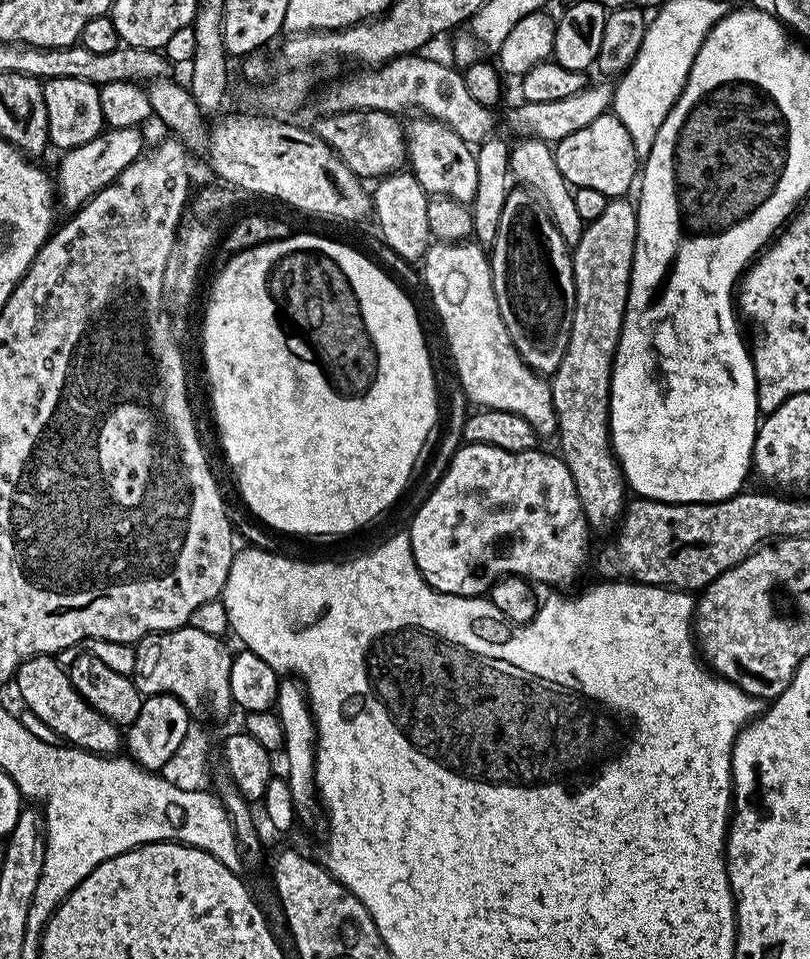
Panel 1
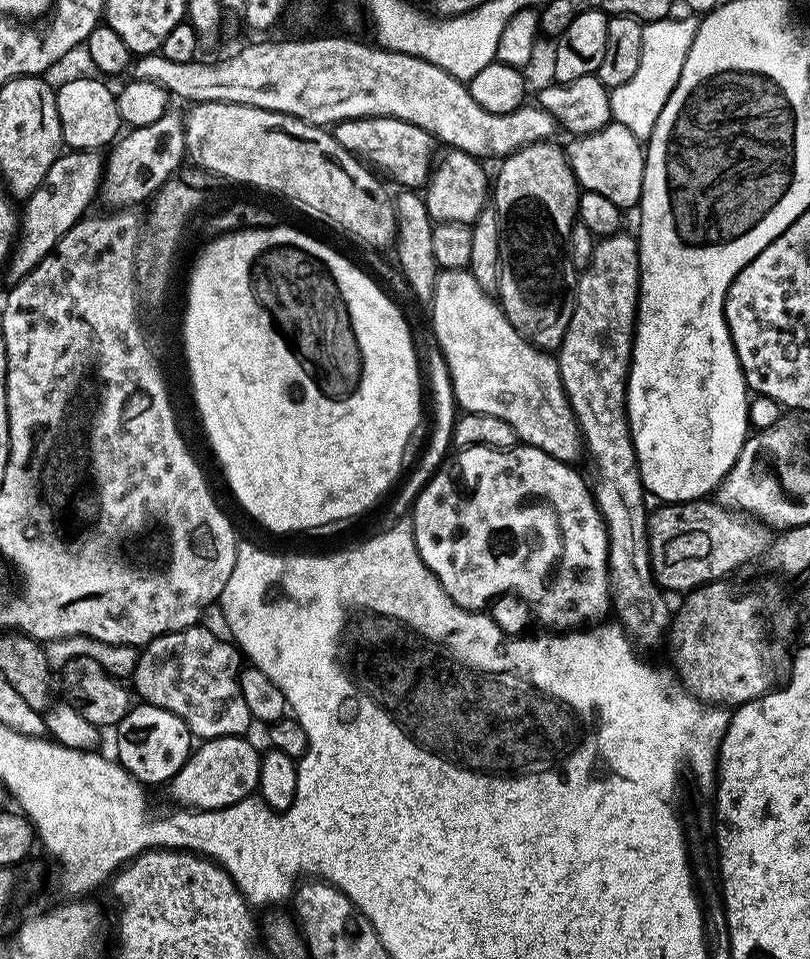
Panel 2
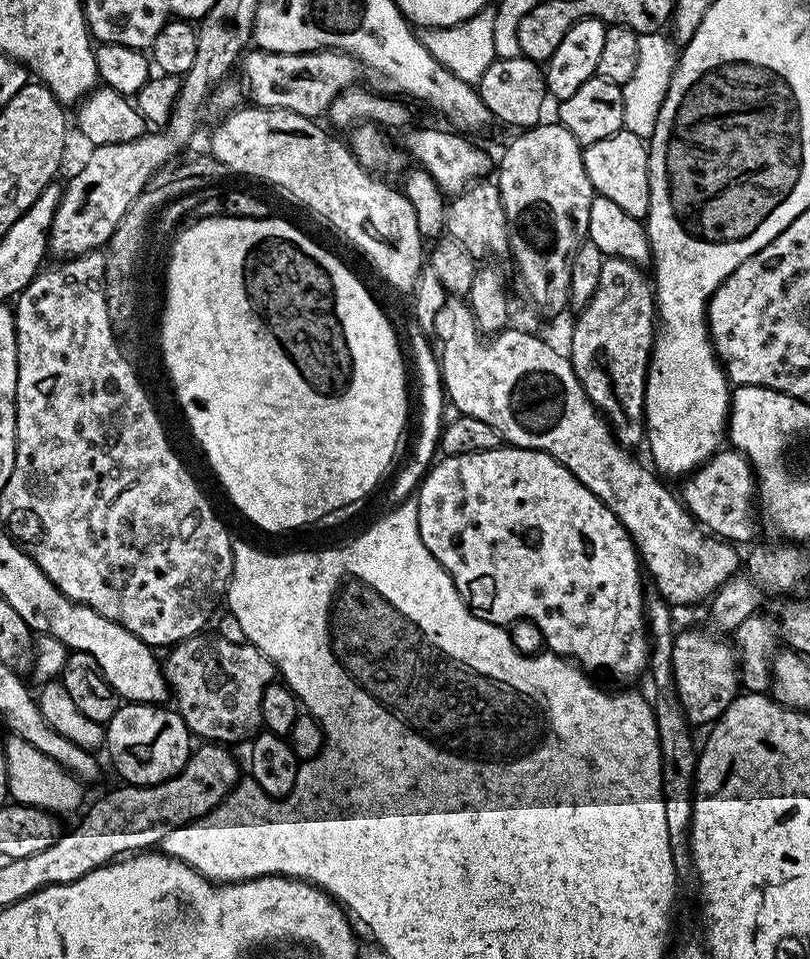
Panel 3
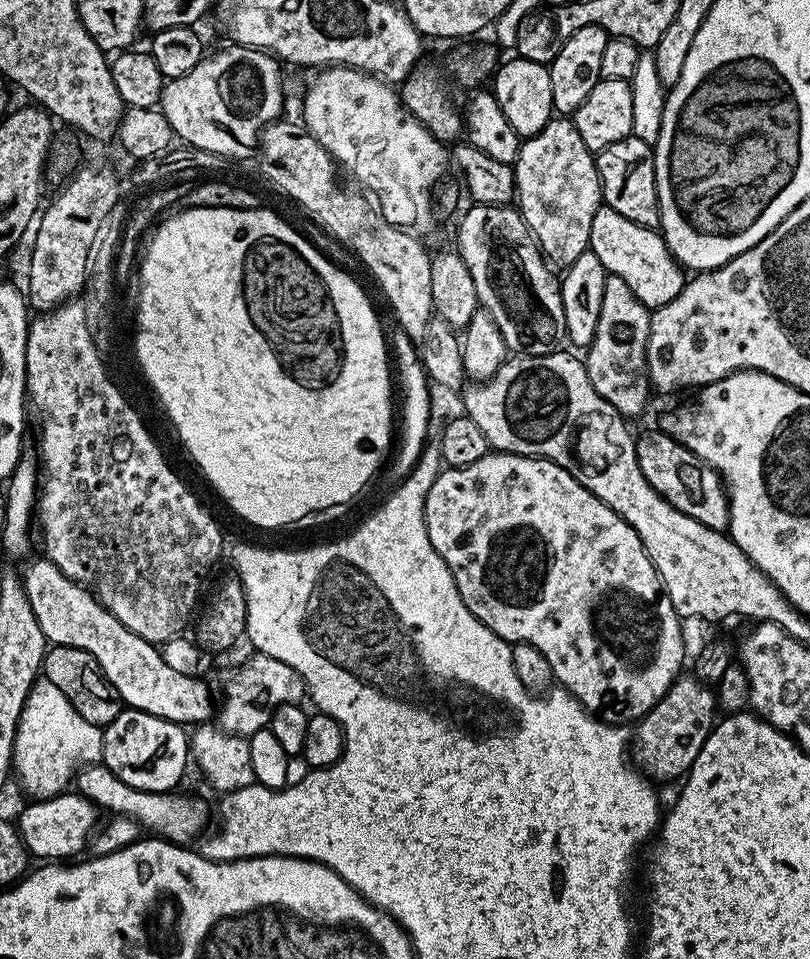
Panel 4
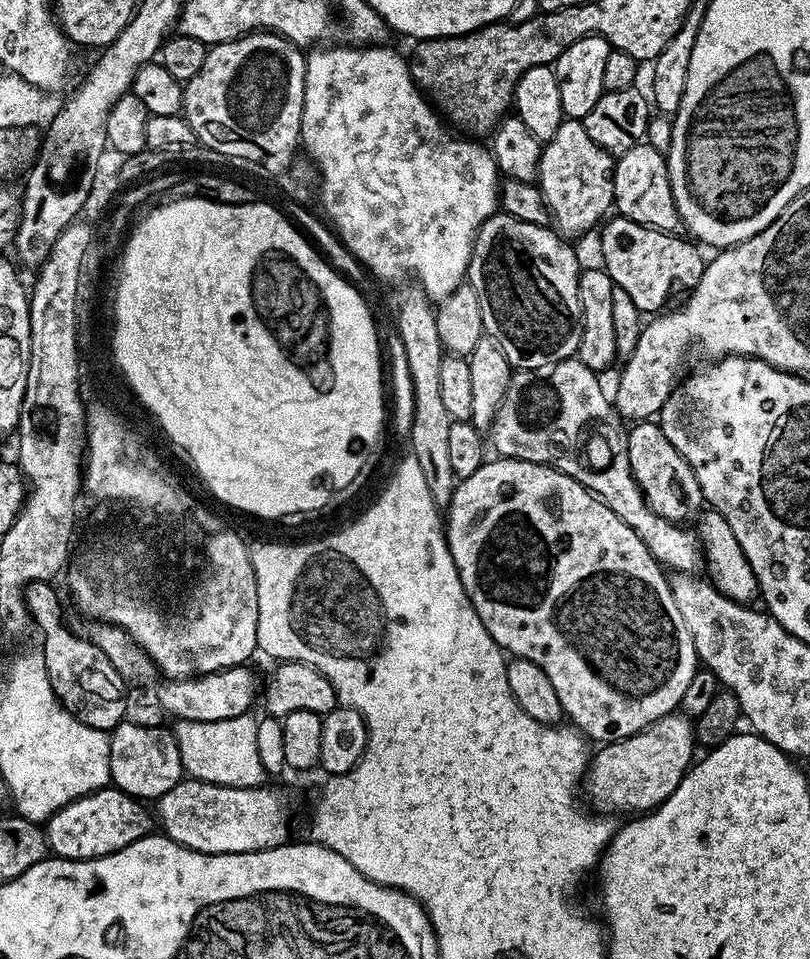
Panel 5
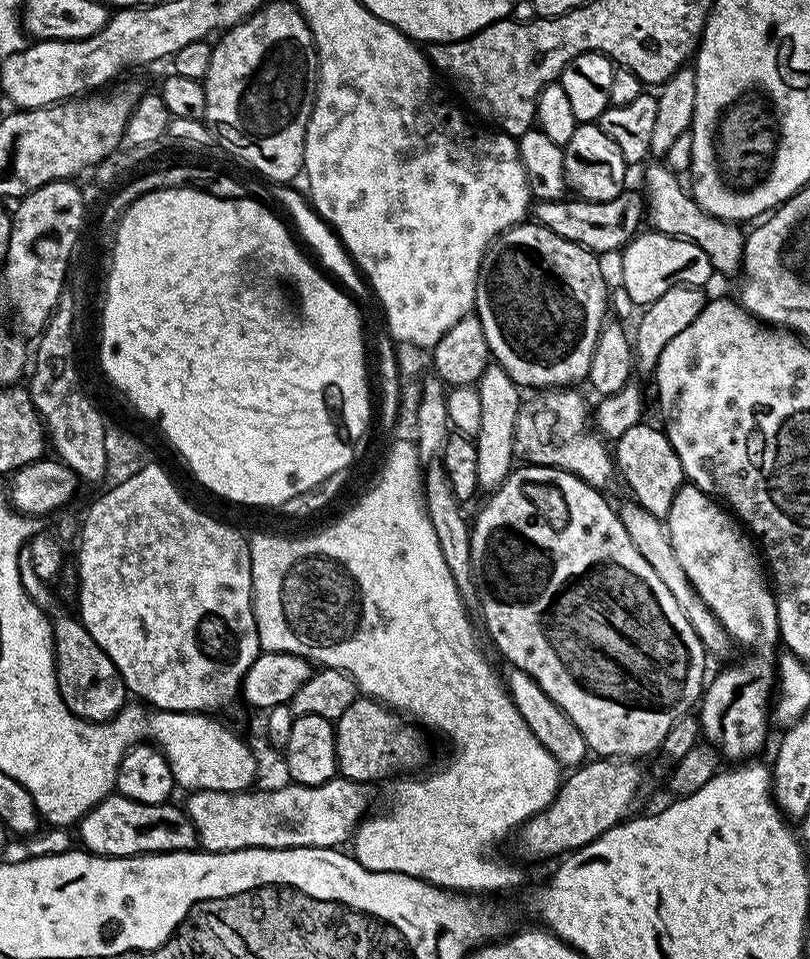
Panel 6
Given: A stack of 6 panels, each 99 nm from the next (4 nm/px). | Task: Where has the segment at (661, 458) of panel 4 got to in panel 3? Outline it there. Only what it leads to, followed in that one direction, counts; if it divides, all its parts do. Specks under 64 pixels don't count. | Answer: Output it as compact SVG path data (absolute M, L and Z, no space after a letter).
M735 450L724 451L717 451L716 455L711 456L683 481L682 503L691 512L693 520L713 537L741 546L755 534L758 525L754 515L756 477L752 465L743 454Z

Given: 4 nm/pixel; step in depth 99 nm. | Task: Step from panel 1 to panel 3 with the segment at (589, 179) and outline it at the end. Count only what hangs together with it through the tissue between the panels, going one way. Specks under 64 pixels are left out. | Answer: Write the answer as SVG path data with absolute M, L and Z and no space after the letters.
M626 131L615 132L602 142L594 142L583 149L586 178L590 178L593 193L610 198L614 206L622 206L626 214L643 221L650 206L650 178L648 177L648 144L640 136Z

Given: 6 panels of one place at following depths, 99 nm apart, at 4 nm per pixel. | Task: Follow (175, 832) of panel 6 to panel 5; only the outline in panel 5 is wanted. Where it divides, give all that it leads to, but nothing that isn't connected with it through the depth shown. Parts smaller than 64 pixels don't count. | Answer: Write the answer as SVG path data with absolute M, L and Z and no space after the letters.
M109 786L62 806L47 820L43 829L53 857L61 860L97 860L138 842L143 836L153 835L154 816L147 803L120 788Z

